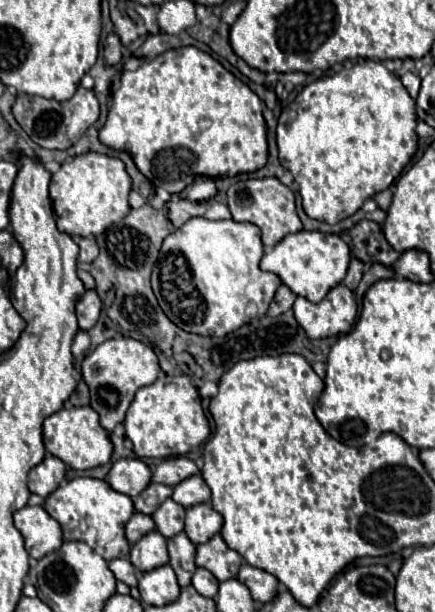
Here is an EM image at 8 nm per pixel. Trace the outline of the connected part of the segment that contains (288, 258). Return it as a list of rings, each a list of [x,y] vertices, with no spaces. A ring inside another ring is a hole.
[[[301,230],[295,234],[287,234],[277,246],[267,250],[261,260],[261,270],[277,274],[281,282],[289,286],[297,296],[303,296],[309,302],[319,302],[333,286],[341,284],[347,274],[349,260],[351,250],[341,236]]]

